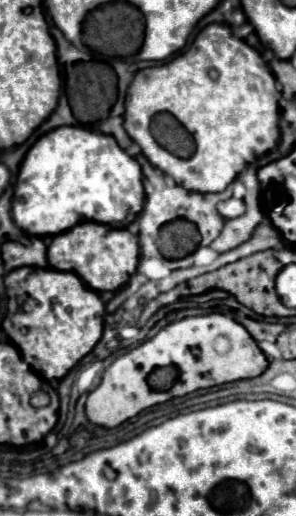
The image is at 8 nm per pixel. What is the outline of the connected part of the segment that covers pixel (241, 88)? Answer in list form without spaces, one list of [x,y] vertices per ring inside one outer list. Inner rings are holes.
[[[208,24],[184,54],[172,58],[166,64],[144,68],[134,76],[126,96],[124,128],[128,136],[141,148],[141,153],[150,160],[150,164],[160,168],[164,174],[172,176],[178,186],[184,186],[186,190],[192,192],[222,192],[244,170],[246,164],[254,162],[254,158],[278,146],[280,142],[278,100],[280,100],[280,92],[276,90],[276,78],[268,72],[262,56],[246,42],[236,38],[228,26]]]

